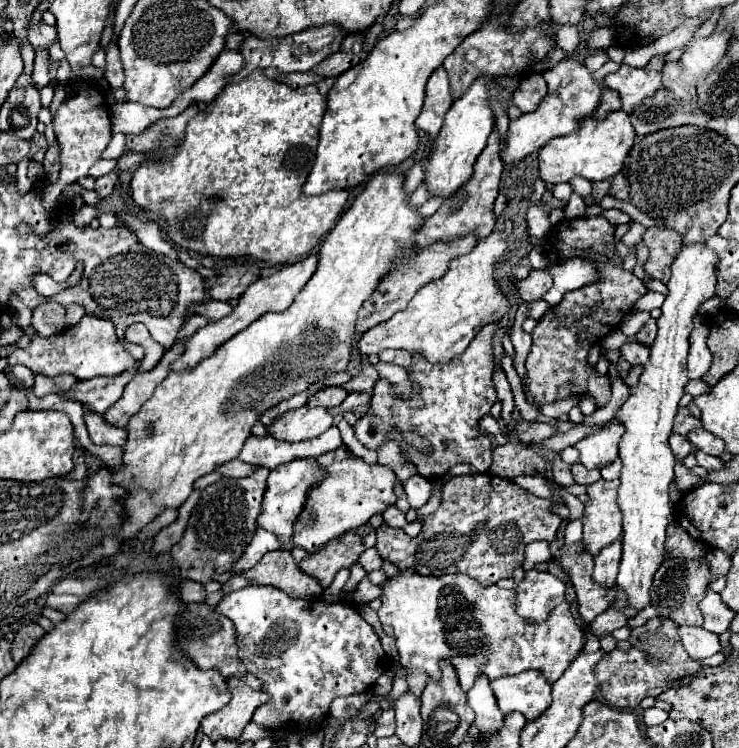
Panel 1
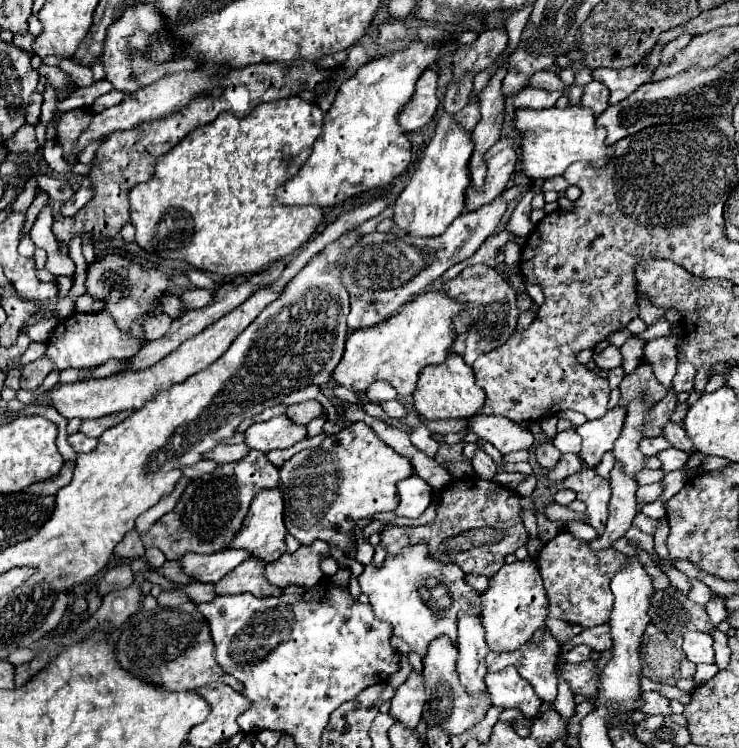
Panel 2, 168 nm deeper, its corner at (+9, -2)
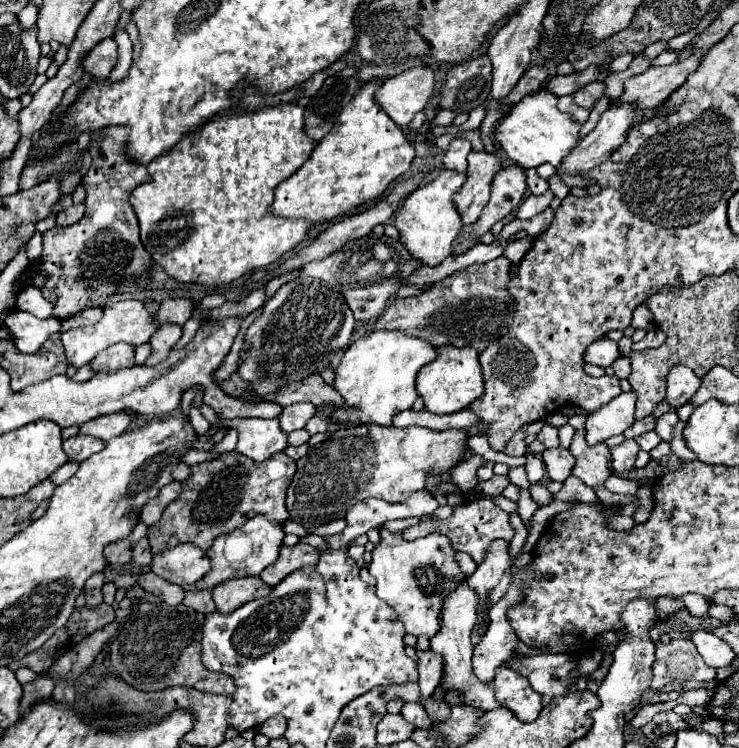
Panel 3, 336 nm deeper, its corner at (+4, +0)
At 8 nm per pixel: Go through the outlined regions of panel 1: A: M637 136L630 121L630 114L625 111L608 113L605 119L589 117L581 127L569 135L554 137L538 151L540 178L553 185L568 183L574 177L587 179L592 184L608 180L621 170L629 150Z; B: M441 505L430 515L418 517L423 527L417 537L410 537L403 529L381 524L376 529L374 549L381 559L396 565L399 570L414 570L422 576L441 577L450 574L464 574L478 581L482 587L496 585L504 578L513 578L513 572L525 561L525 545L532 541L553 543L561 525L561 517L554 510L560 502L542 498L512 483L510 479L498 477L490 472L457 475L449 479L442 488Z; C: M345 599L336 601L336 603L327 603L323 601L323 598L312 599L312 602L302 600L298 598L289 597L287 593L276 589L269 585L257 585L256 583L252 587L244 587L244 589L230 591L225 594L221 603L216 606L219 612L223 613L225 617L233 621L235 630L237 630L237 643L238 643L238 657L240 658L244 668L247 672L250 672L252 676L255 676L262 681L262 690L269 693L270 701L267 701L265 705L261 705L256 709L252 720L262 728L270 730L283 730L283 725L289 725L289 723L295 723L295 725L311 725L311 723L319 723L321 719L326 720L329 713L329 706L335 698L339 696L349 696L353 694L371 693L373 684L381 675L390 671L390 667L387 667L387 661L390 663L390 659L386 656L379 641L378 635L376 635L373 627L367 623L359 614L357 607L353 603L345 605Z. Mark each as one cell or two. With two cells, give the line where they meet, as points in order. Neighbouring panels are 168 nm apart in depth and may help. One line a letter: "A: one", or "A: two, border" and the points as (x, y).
A: one
B: one
C: one

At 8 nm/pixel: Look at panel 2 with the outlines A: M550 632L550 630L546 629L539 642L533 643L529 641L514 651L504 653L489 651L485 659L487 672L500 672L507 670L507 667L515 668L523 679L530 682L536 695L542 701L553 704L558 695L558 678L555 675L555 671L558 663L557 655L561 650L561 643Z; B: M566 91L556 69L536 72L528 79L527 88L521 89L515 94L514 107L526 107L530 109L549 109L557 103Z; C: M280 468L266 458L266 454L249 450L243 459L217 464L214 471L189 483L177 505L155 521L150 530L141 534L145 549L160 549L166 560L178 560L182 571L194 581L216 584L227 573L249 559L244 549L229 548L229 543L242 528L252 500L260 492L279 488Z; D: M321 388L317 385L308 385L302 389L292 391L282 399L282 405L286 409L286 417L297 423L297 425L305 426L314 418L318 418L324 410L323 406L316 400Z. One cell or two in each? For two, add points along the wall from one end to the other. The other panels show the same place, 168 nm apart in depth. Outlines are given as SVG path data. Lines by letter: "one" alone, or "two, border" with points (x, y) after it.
A: one
B: two, border (527, 88), (538, 87), (550, 90), (561, 89), (563, 91)
C: two, border (228, 548), (210, 554), (186, 552), (179, 560)
D: two, border (315, 399), (298, 401), (286, 407)

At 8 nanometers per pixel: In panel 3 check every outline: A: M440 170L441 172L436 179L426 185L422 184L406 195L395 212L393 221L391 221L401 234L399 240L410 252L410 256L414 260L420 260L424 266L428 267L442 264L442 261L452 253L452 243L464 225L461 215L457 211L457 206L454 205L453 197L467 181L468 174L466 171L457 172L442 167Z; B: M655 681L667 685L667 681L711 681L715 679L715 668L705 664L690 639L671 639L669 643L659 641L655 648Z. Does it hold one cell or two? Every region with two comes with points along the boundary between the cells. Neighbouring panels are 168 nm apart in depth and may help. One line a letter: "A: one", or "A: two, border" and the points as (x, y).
A: one
B: one

